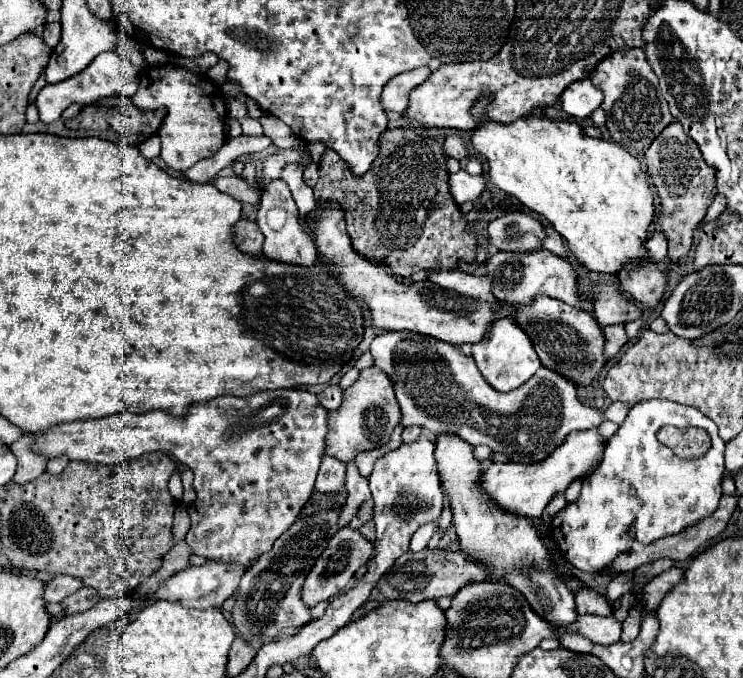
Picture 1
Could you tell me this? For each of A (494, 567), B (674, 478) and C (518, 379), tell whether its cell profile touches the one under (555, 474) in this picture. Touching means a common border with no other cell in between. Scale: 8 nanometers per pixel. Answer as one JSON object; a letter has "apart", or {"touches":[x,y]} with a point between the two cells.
{"A":{"touches":[495,501]},"B":{"touches":[600,463]},"C":"apart"}

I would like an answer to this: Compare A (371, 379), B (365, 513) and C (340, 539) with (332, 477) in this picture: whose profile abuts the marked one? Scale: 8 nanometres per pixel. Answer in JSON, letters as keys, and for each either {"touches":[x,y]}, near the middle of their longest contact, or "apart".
{"A":{"touches":[336,458]},"B":"apart","C":"apart"}

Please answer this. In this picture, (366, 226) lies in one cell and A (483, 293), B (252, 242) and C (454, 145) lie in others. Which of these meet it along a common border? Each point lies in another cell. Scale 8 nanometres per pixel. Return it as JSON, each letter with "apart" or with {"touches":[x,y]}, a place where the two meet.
{"A":{"touches":[442,269]},"B":"apart","C":{"touches":[443,144]}}

